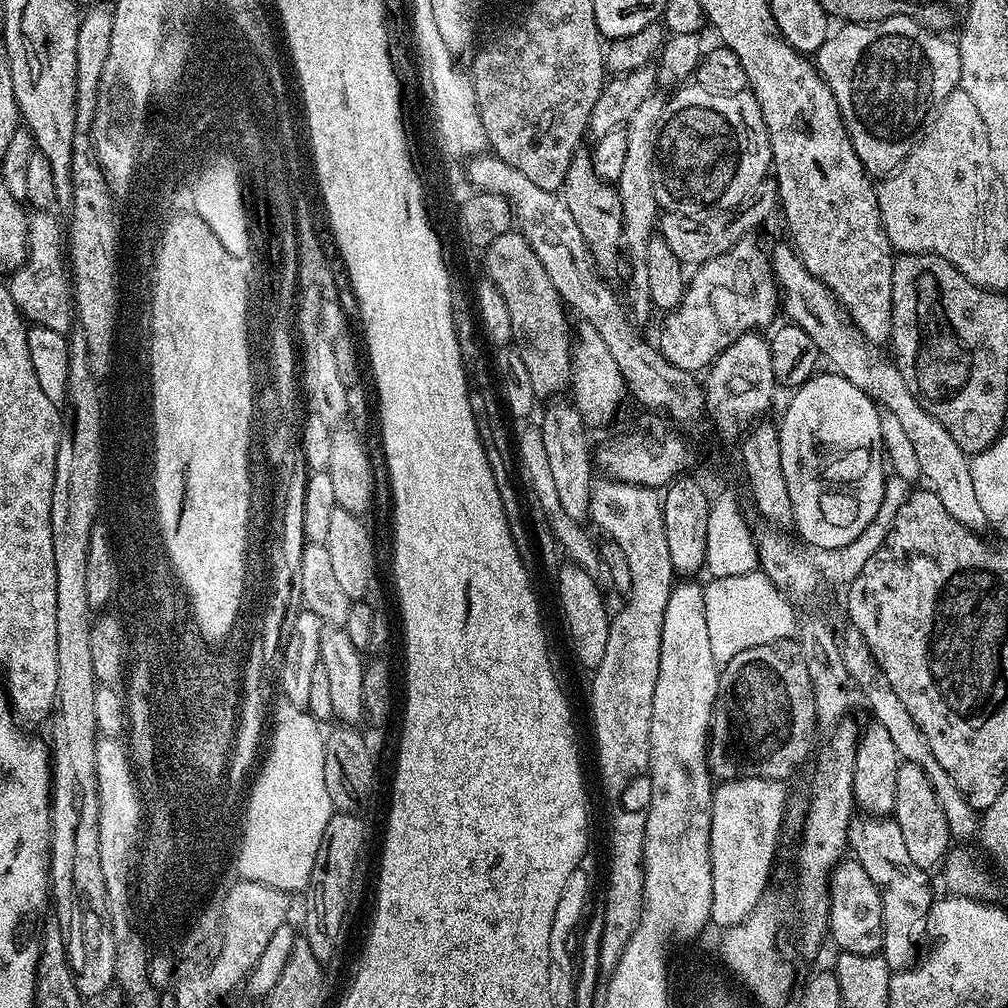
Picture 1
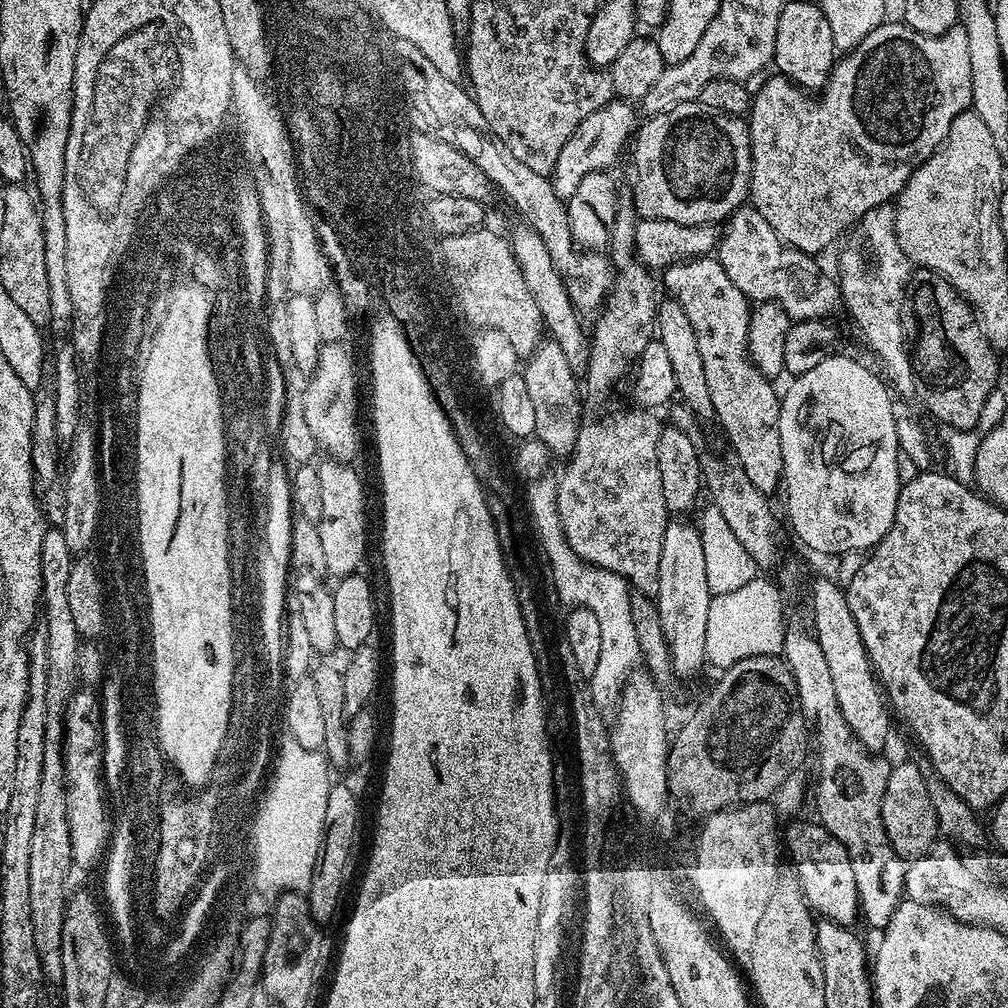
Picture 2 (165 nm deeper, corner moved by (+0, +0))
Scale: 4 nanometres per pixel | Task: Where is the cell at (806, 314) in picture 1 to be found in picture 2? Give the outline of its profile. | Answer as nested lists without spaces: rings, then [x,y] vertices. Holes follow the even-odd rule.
[[[741,206],[728,217],[722,228],[722,235],[718,240],[718,259],[726,274],[730,274],[730,282],[742,290],[752,302],[771,302],[780,304],[786,310],[789,321],[822,320],[831,317],[831,312],[841,307],[840,285],[835,279],[827,280],[820,276],[820,268],[815,264],[813,257],[807,252],[800,252],[790,247],[774,234],[774,226],[758,214],[758,210],[751,206]]]

